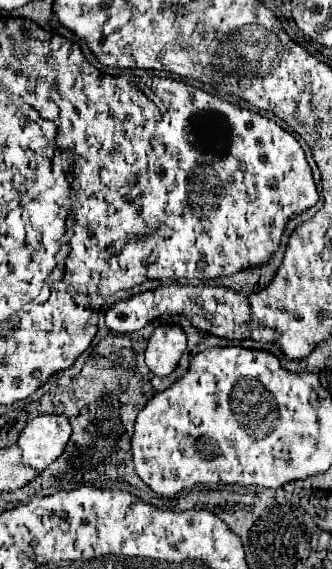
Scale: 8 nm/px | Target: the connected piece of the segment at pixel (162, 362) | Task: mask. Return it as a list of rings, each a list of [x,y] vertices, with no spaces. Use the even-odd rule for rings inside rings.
[[[160,325],[154,329],[146,347],[146,365],[158,377],[170,375],[186,349],[186,335],[178,325]]]

